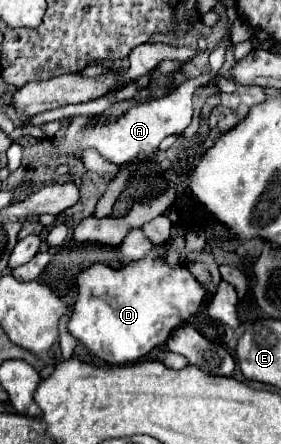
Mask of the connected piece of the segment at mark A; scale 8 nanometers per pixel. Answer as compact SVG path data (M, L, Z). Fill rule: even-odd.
M219 44L217 48L213 48L213 52L209 54L209 62L211 62L211 72L203 74L195 79L182 83L173 92L158 99L150 99L149 102L141 102L141 104L133 104L129 108L127 114L123 114L119 120L109 122L109 124L93 124L91 116L75 116L73 122L67 128L61 128L55 138L53 138L53 146L61 152L61 154L73 154L79 156L83 150L87 148L95 148L99 150L99 154L103 158L107 158L113 164L127 164L133 162L135 158L145 158L151 156L159 142L171 134L181 134L193 118L192 97L195 89L202 83L208 83L215 79L219 74L221 66L223 66L223 54L225 54L225 44Z

